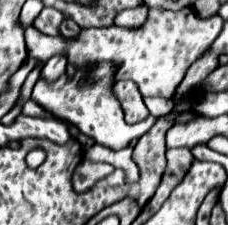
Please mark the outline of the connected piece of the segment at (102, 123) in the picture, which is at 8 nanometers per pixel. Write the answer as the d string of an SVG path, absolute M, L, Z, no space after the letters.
M97 64L93 68L93 84L87 84L87 86L79 84L79 80L83 78L83 70L77 72L73 76L73 80L67 80L67 76L61 76L53 84L47 84L45 80L37 80L31 98L39 106L43 106L45 110L49 110L49 112L73 122L75 126L79 126L79 130L85 136L93 138L97 144L103 144L103 146L113 148L113 150L121 150L121 148L127 148L133 140L141 138L158 118L149 115L146 120L140 122L140 128L133 128L131 124L127 124L123 120L123 110L121 110L119 102L113 98L113 92L111 92L113 72L115 72L113 64Z

